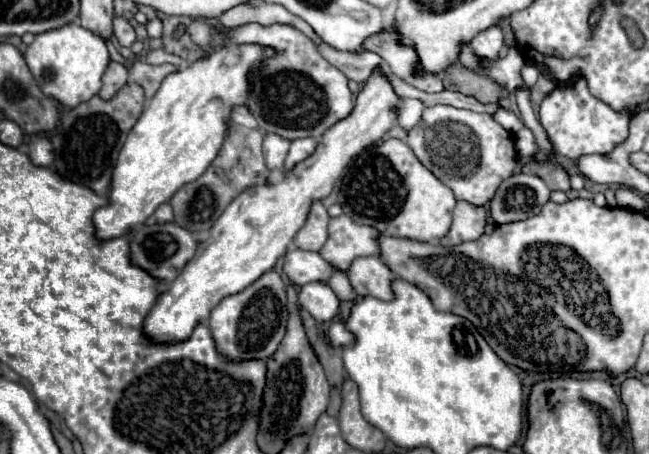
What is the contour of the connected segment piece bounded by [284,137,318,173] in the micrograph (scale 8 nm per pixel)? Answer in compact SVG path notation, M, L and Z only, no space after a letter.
M294 139L292 145L290 145L290 151L288 151L288 157L286 157L286 163L284 163L284 169L286 173L290 173L298 163L302 163L304 159L308 159L314 149L318 147L318 141L316 139Z

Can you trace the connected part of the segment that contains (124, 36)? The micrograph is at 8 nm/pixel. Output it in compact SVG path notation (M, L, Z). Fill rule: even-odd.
M116 17L116 19L114 19L114 37L118 39L118 43L120 43L122 47L130 47L132 41L136 39L136 33L134 33L134 29L130 27L130 23L128 23L126 19Z

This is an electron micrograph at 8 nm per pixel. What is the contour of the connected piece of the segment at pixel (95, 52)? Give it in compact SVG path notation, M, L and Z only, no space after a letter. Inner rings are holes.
M70 23L66 27L58 27L54 31L44 31L36 35L36 39L28 45L24 59L38 87L42 87L42 93L60 103L62 107L70 109L98 95L102 85L102 75L110 63L110 55L104 41L92 31L86 31L78 23Z

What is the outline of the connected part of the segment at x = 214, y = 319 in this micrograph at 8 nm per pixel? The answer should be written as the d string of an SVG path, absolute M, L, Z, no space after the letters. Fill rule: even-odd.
M268 271L250 287L246 287L246 291L222 299L222 303L214 307L208 319L208 329L216 343L216 351L222 357L234 363L250 359L266 361L270 355L274 355L280 341L284 339L288 317L290 313L288 313L286 285L276 271Z

